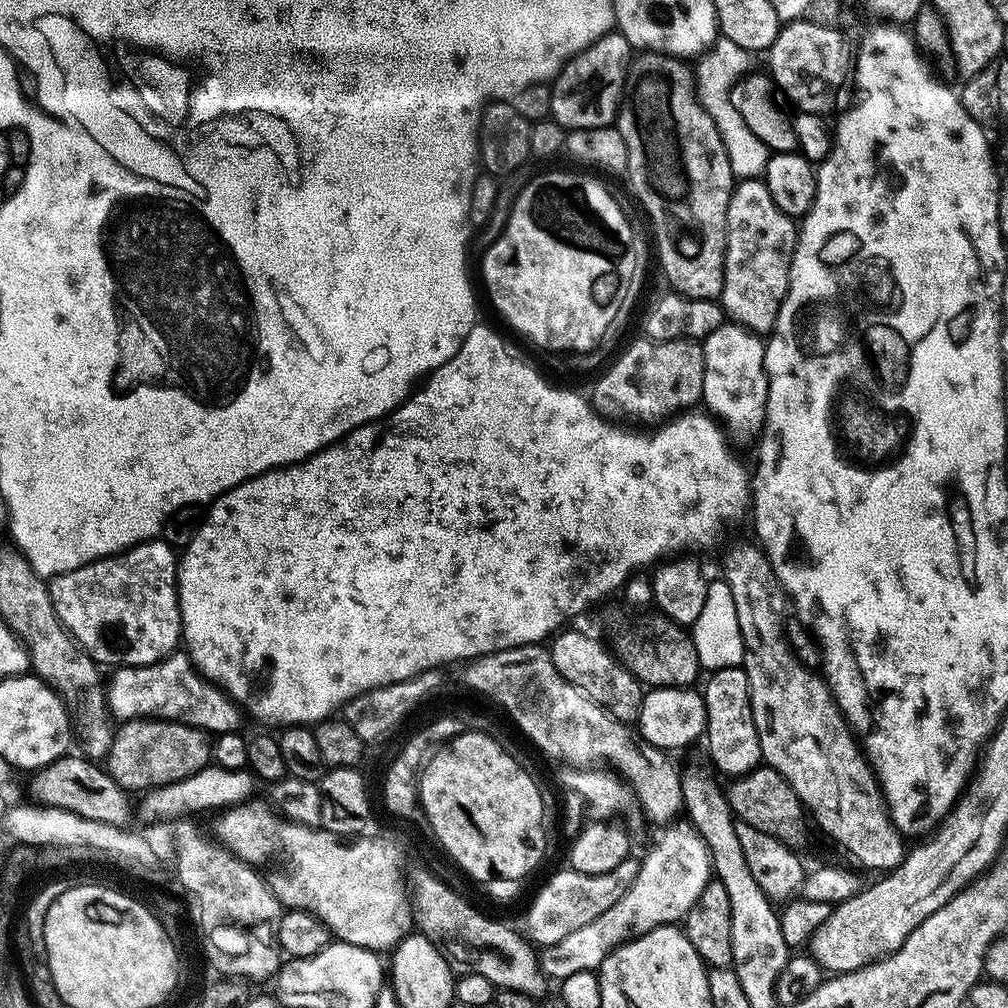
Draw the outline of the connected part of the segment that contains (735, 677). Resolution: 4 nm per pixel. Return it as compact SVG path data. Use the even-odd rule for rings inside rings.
M743 667L718 668L702 687L704 709L708 715L706 741L708 740L708 756L713 760L717 773L725 772L728 778L744 776L761 763L758 730L754 726L754 714L750 706L748 679Z

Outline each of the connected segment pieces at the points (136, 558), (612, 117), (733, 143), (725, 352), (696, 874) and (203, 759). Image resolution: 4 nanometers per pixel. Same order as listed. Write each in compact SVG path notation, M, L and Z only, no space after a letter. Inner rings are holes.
M162 538L136 544L118 556L104 556L78 570L58 574L47 581L48 592L57 618L76 643L97 665L137 668L143 664L157 664L177 651L181 643L180 599L176 597L177 553Z
M619 30L598 38L586 50L573 56L555 77L552 89L551 119L565 130L577 128L607 128L617 119L620 102L624 99L624 83L634 60L634 49Z
M720 38L694 64L696 99L704 107L706 114L710 114L710 118L714 118L714 126L718 126L718 134L722 138L722 142L726 146L726 154L730 158L732 175L740 180L755 180L763 177L770 155L768 147L742 120L742 114L734 108L732 101L732 88L749 75L751 68L748 67L751 66L752 60L754 60L753 53L742 50L742 46L734 46L734 42Z
M725 322L702 342L704 345L704 381L702 404L733 441L748 444L764 431L768 372L764 369L765 341L757 333Z
M668 826L656 840L656 845L648 852L645 860L639 861L640 869L634 882L603 914L598 914L594 922L566 934L562 942L541 947L538 952L540 969L549 981L559 982L570 978L570 974L579 972L596 972L602 961L619 944L637 940L642 934L654 930L663 924L676 924L688 915L690 906L698 900L698 894L710 882L713 875L712 858L701 836L696 835L695 828Z
M126 720L115 729L106 757L106 770L125 792L143 794L150 788L190 778L198 770L209 767L211 760L210 736L201 728L173 720Z

